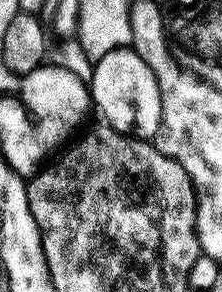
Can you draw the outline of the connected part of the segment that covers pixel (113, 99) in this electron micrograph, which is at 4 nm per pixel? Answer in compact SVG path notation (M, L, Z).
M132 48L113 50L108 52L108 56L93 63L88 89L96 110L106 117L103 119L113 130L150 140L163 126L160 88L156 84L156 76L152 76L152 68L148 68L148 64L144 64L144 60L140 60Z

